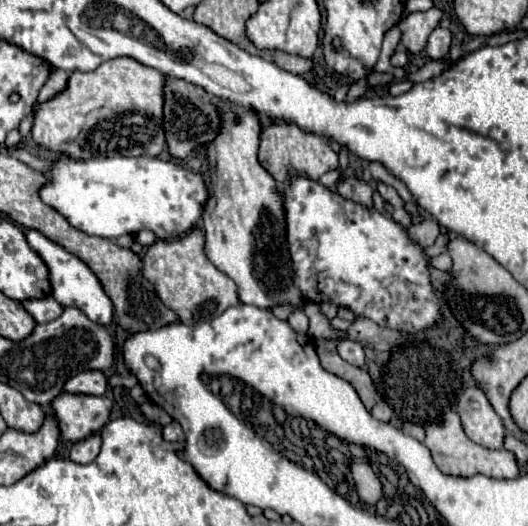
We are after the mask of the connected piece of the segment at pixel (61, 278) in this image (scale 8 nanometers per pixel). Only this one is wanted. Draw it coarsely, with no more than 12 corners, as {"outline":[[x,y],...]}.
{"outline":[[38,230],[30,248],[50,272],[52,296],[110,326],[114,306],[92,270]]}

